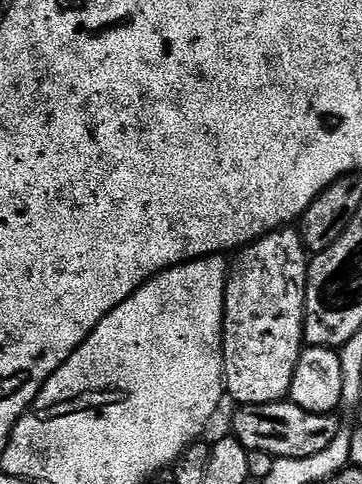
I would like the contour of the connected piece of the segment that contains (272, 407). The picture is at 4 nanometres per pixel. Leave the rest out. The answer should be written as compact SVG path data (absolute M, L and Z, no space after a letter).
M289 402L244 404L237 411L232 435L246 447L247 452L263 451L280 459L312 458L331 445L340 425L337 415L329 412L316 414Z

